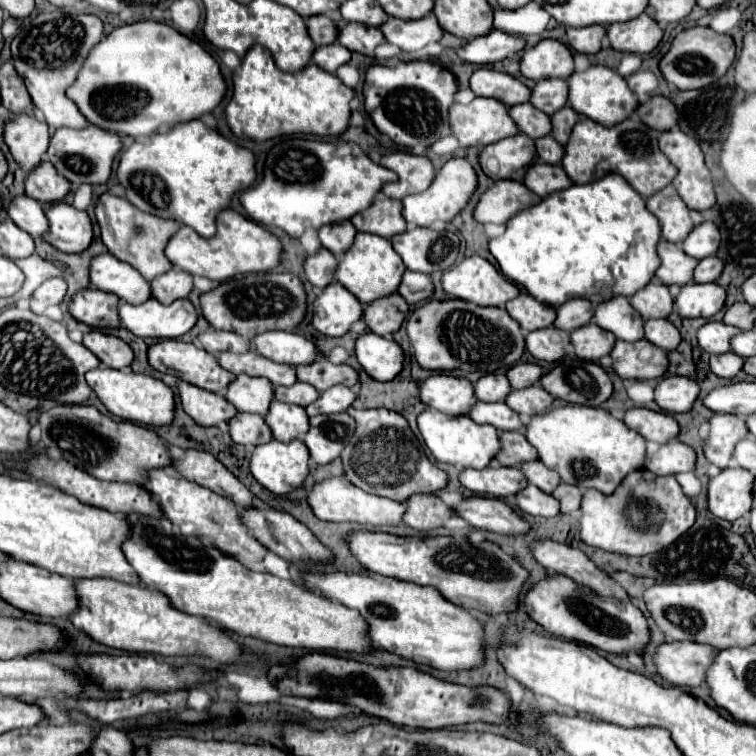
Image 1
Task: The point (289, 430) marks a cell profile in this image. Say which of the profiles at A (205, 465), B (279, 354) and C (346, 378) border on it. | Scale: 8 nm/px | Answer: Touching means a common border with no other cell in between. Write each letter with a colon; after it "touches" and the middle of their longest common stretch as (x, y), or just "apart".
A: apart
B: apart
C: apart

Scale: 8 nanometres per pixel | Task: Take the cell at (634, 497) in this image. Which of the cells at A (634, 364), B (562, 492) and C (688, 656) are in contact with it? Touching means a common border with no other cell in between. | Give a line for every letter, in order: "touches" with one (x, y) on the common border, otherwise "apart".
A: apart
B: touches (580, 503)
C: apart

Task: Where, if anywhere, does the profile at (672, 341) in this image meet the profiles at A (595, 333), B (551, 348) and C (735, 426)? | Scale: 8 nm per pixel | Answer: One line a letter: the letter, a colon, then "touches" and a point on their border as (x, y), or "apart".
A: apart
B: apart
C: apart

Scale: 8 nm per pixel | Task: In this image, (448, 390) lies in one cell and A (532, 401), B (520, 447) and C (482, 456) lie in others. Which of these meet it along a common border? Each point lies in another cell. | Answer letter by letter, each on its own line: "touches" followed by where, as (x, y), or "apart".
A: apart
B: apart
C: touches (445, 412)

